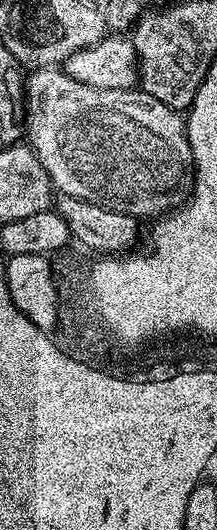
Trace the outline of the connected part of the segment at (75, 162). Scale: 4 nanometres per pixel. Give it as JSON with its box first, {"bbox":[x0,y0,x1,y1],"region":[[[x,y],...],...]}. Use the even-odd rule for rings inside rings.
{"bbox":[24,67,194,219],"region":[[[58,67],[35,69],[24,81],[24,113],[25,140],[30,148],[34,150],[34,154],[40,159],[44,171],[48,171],[51,186],[59,194],[67,193],[76,199],[88,199],[88,203],[96,203],[105,209],[111,209],[117,213],[127,213],[139,219],[145,219],[145,217],[154,219],[159,215],[165,215],[179,208],[192,192],[194,156],[186,138],[186,123],[183,114],[179,110],[160,103],[158,99],[152,99],[144,92],[135,91],[133,88],[97,89],[96,87],[88,87],[84,83],[76,83],[76,79],[72,79]]]}

